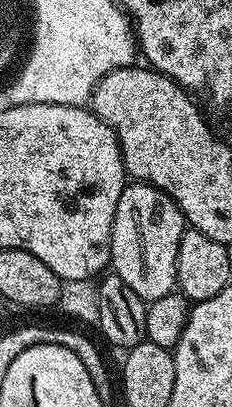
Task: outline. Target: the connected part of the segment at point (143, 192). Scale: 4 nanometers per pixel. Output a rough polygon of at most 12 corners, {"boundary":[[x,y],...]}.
{"boundary":[[126,184],[112,272],[145,302],[177,283],[185,216],[169,194]]}

